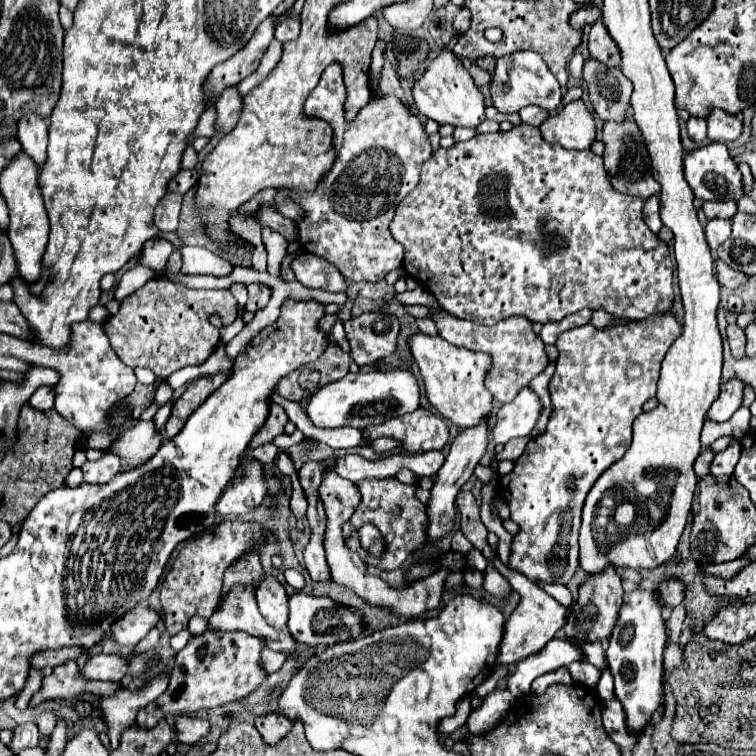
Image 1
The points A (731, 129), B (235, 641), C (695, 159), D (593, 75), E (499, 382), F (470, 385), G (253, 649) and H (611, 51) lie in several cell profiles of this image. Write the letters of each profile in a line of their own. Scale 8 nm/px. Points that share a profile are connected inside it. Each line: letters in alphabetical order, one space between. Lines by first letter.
A
B G
C
D
E
F
H

